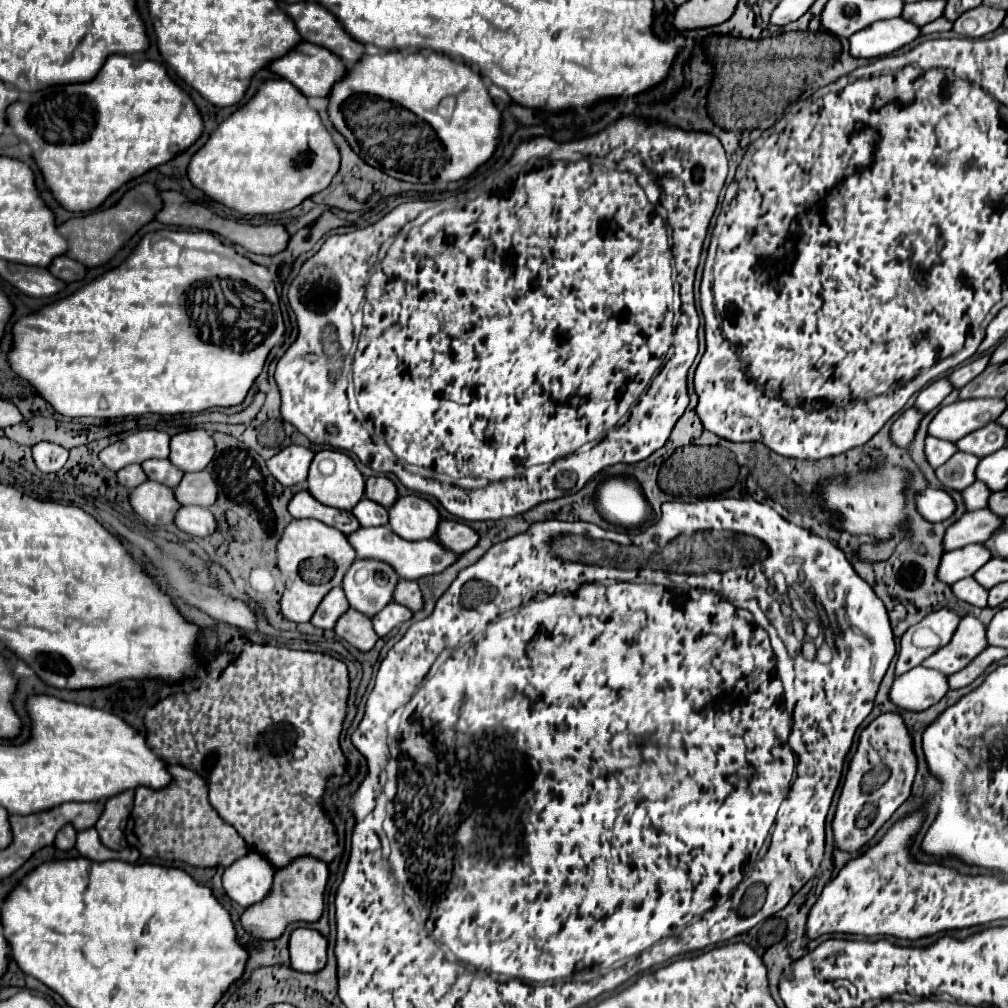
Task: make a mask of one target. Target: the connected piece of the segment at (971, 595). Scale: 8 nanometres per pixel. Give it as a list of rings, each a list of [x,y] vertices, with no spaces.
[[[963,578],[963,580],[955,582],[951,586],[951,590],[953,590],[955,598],[961,602],[967,602],[967,604],[977,606],[977,608],[987,606],[987,590],[981,588],[973,578]]]

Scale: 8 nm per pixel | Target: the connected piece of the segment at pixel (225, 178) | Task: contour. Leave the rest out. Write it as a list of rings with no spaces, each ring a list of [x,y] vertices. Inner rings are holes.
[[[263,80],[255,96],[229,114],[209,134],[209,140],[191,156],[187,178],[211,200],[241,214],[277,214],[291,210],[315,192],[321,192],[339,170],[339,152],[319,120],[319,114],[307,104],[307,98],[287,80]]]

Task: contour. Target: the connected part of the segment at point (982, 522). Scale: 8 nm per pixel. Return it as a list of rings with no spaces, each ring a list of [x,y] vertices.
[[[989,508],[977,512],[965,512],[955,524],[951,524],[943,536],[943,550],[957,550],[967,544],[985,542],[999,526],[1003,518],[995,516]]]

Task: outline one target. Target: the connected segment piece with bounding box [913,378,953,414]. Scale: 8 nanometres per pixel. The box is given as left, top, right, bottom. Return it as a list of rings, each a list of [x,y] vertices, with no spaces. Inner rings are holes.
[[[939,378],[939,380],[931,382],[927,388],[923,388],[923,390],[919,392],[913,408],[917,408],[919,412],[925,412],[925,414],[927,414],[927,412],[931,412],[933,408],[937,408],[951,390],[953,390],[953,388],[951,388],[949,380],[947,380],[947,378]]]

